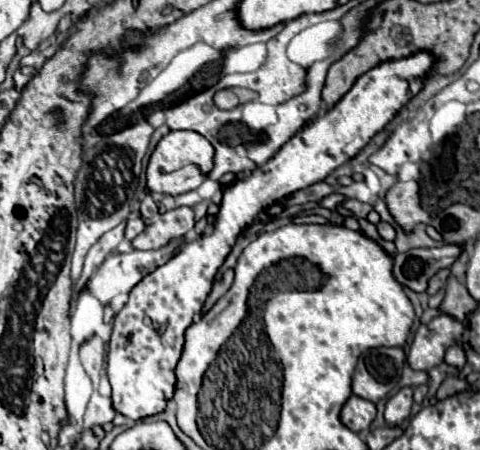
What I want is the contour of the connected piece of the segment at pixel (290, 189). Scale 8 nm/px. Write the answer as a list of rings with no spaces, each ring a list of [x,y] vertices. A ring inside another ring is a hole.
[[[419,51],[405,59],[385,61],[381,65],[373,67],[371,71],[367,71],[365,75],[361,75],[355,81],[355,85],[335,103],[335,107],[331,111],[327,111],[323,117],[315,119],[303,131],[295,133],[263,167],[253,169],[249,177],[235,181],[233,185],[229,185],[223,191],[223,199],[219,205],[219,213],[215,215],[211,235],[203,233],[197,239],[187,241],[181,249],[177,249],[177,253],[167,263],[163,263],[161,267],[157,267],[155,271],[145,275],[131,289],[127,305],[115,315],[113,331],[111,331],[111,339],[109,339],[109,351],[107,351],[107,379],[111,383],[111,401],[113,401],[113,407],[117,413],[125,415],[127,419],[139,421],[143,417],[157,415],[167,407],[167,401],[175,393],[175,365],[181,357],[185,329],[193,323],[193,317],[197,315],[197,311],[201,311],[201,307],[211,291],[213,277],[215,277],[217,269],[223,265],[223,261],[227,259],[231,247],[237,243],[239,235],[257,219],[257,215],[263,209],[293,195],[299,189],[305,189],[309,185],[323,181],[331,171],[335,171],[343,163],[357,157],[357,153],[399,113],[399,109],[405,107],[423,89],[423,83],[427,79],[431,65],[433,65],[433,55],[427,51]]]

